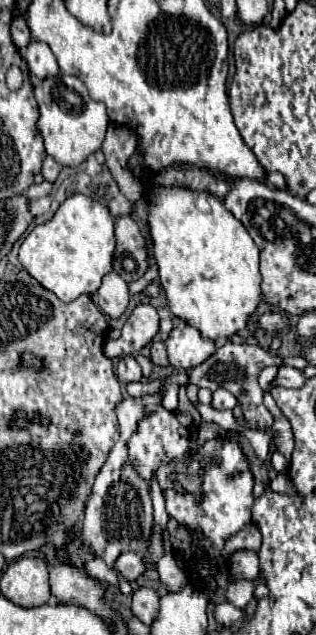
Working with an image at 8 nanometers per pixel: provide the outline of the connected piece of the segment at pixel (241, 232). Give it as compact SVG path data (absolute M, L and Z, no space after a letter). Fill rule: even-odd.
M156 187L154 193L148 197L148 223L150 223L150 235L152 235L152 253L158 261L160 269L160 281L164 287L164 293L168 297L170 311L182 319L184 323L196 327L202 337L206 339L230 339L234 333L246 327L248 317L256 311L260 305L262 293L260 293L260 249L252 241L250 233L234 219L234 215L210 193L190 191L184 187ZM196 197L204 197L208 203L208 211L198 209Z

